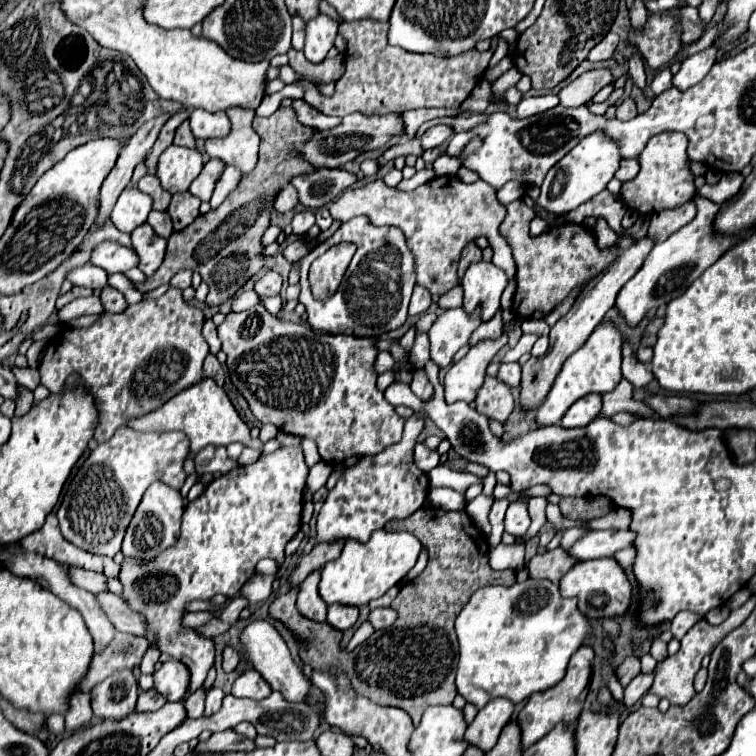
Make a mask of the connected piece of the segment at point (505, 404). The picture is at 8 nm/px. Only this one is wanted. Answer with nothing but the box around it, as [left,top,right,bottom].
[475,376,513,422]

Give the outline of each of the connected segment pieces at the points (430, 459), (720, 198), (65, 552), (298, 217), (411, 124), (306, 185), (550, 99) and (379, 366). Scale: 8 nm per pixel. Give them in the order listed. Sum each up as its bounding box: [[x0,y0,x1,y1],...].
[[415,444,439,472],[697,172,743,204],[21,512,103,572],[291,210,315,236],[403,108,461,140],[291,168,357,208],[517,94,559,118],[373,352,395,374]]

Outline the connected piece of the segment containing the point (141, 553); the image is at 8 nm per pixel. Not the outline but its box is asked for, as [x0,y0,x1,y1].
[123,482,185,560]

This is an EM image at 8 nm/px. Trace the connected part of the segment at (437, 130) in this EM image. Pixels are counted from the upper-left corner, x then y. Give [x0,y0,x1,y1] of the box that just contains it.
[421,124,455,150]

